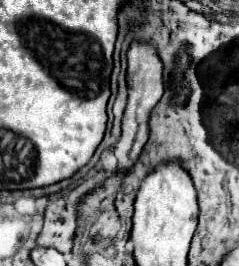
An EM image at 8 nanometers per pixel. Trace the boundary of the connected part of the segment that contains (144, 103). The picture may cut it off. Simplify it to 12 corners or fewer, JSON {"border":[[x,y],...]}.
{"border":[[154,48],[128,50],[122,136],[116,170],[126,174],[150,134],[148,116],[162,96]]}

